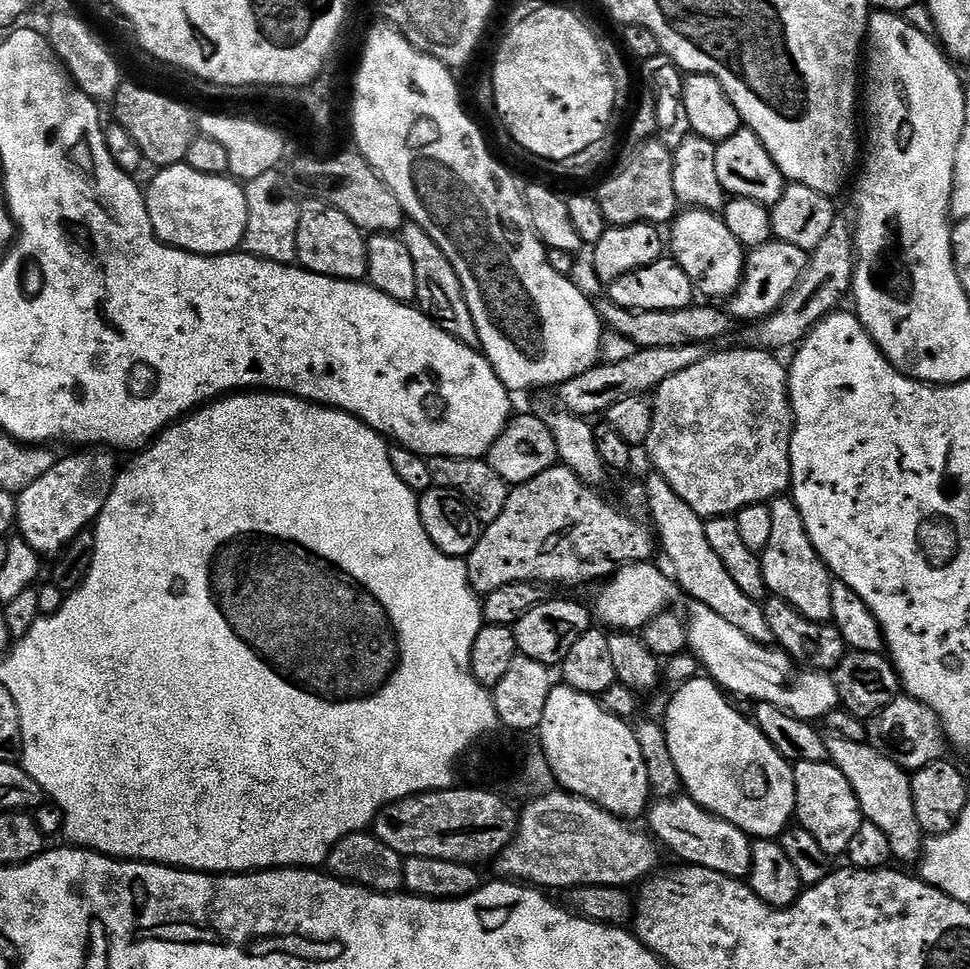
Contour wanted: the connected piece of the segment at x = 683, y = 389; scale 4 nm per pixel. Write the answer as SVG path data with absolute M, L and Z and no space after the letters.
M751 346L744 348L732 348L729 352L713 351L702 362L694 362L686 370L678 370L671 378L666 378L654 389L652 402L652 421L650 422L650 434L646 451L652 459L655 475L661 476L674 488L674 494L690 506L702 518L713 516L732 516L751 504L768 504L776 496L783 496L789 491L792 483L792 467L790 466L790 438L792 437L792 404L788 401L788 374L785 365L776 361L773 353Z

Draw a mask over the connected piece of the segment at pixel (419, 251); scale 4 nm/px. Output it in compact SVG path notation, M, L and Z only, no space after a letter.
M408 222L402 229L402 239L406 250L410 250L410 258L414 262L414 275L418 282L418 294L415 303L421 312L425 312L432 321L446 334L450 334L458 342L471 348L480 348L478 330L474 326L474 318L470 314L470 306L466 306L466 294L462 290L462 282L458 282L458 274L454 266L450 266L450 258L442 254L438 242L422 230L422 226Z

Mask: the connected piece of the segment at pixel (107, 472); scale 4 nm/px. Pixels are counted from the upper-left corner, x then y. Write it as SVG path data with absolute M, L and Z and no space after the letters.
M84 450L81 456L57 459L56 464L34 486L26 486L16 496L16 528L19 539L27 542L41 558L55 558L79 532L85 531L101 515L104 503L112 495L112 485L117 483L116 460L108 450Z

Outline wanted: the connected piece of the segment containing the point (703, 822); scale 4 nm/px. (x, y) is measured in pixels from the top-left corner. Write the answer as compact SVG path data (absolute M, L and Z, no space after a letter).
M681 794L671 798L657 799L647 809L647 820L649 826L652 827L651 835L661 845L664 843L674 855L681 856L684 859L681 861L685 865L714 870L723 876L747 877L752 865L753 841L738 826L698 806L691 796Z

